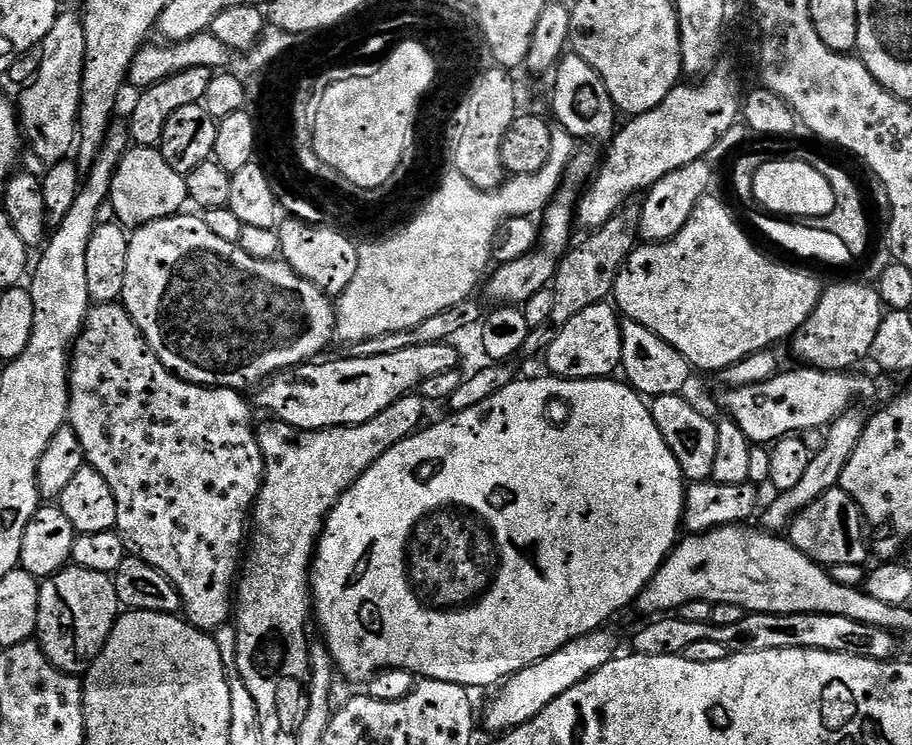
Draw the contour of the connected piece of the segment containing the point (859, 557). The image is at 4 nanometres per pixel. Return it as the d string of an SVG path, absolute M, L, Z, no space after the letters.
M839 486L826 490L826 494L800 511L788 525L786 536L799 552L806 554L806 558L829 570L844 568L847 564L860 564L870 556L864 517L856 503Z

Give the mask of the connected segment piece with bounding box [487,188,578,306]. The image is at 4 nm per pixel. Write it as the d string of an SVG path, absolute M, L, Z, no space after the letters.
M564 188L543 209L544 224L538 228L538 247L528 252L522 258L518 258L509 264L500 264L497 272L492 277L489 275L488 296L496 306L522 306L534 294L545 291L556 278L556 267L560 265L560 259L573 247L572 220L578 216L578 194L572 188Z

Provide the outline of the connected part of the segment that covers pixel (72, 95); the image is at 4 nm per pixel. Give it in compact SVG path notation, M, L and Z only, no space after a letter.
M61 11L56 17L50 34L46 34L44 43L39 49L40 65L34 79L23 89L25 91L18 99L18 119L23 135L32 143L32 152L40 160L45 160L45 165L51 166L63 161L68 151L73 151L78 140L78 123L80 121L80 91L82 90L82 74L86 62L86 30L84 18L79 11Z

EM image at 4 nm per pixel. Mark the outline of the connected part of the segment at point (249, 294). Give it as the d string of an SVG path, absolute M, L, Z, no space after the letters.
M179 214L170 217L169 219L159 219L153 221L151 224L146 224L139 229L139 232L136 235L133 235L128 241L128 262L126 264L126 282L124 283L124 295L122 297L122 303L124 309L132 315L132 320L138 326L138 330L146 338L146 342L154 350L154 354L162 362L162 366L166 366L169 372L174 373L175 376L181 376L186 382L191 384L200 384L203 388L229 388L235 392L244 394L247 393L247 388L256 388L260 383L263 385L265 382L271 381L273 377L277 374L287 373L293 368L298 368L304 365L307 365L309 362L315 361L317 358L323 357L320 356L328 348L328 343L331 340L334 340L336 336L336 310L333 304L333 301L330 299L328 293L324 292L318 286L314 286L306 278L302 278L299 274L288 265L285 260L282 258L275 258L276 260L263 260L260 256L251 256L246 249L242 248L239 243L231 244L225 239L218 238L217 235L210 230L206 222L199 215L196 216L186 216L187 214Z

